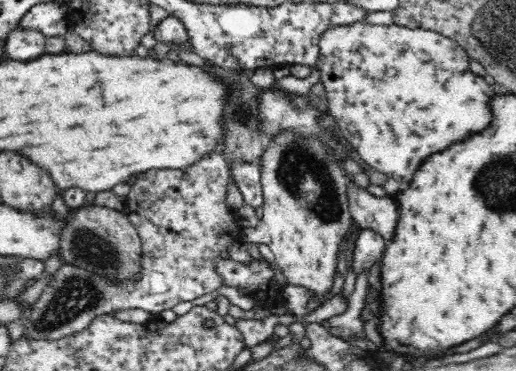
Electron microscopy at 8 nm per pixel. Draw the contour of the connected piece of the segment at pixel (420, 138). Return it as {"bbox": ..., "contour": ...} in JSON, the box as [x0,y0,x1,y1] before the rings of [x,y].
{"bbox":[317,22,497,187],"contour":[[[357,22],[349,26],[339,26],[339,28],[331,28],[321,35],[319,39],[319,48],[321,48],[321,56],[317,62],[317,68],[321,71],[320,81],[326,90],[328,110],[327,113],[336,119],[339,129],[345,135],[345,138],[351,143],[351,146],[357,148],[361,158],[387,176],[397,180],[404,187],[413,180],[415,170],[419,164],[435,154],[445,150],[449,144],[463,140],[467,136],[475,135],[482,132],[485,128],[490,126],[491,122],[491,107],[489,107],[489,98],[497,93],[497,87],[488,84],[483,77],[475,75],[469,69],[470,58],[466,51],[451,39],[451,37],[443,36],[437,32],[429,30],[421,30],[414,28],[402,28],[401,26],[372,26],[365,22]]]}

